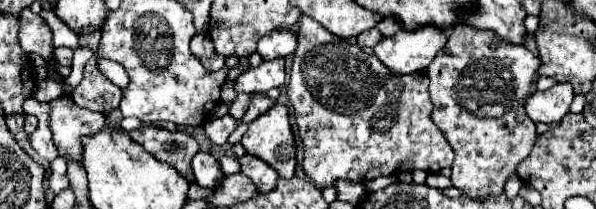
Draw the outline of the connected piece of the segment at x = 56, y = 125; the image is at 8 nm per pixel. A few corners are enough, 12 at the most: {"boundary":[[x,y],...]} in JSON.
{"boundary":[[71,95],[49,101],[59,153],[81,157],[79,137],[103,127],[103,113]]}

